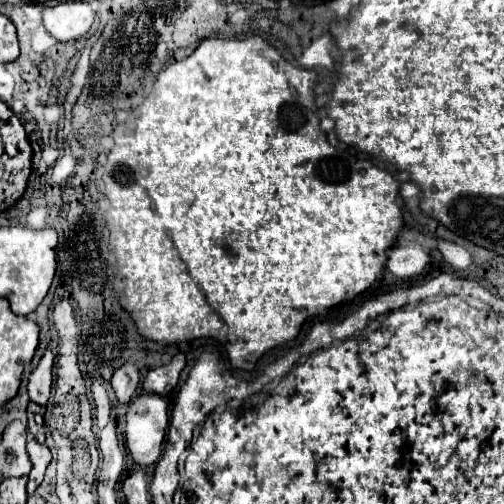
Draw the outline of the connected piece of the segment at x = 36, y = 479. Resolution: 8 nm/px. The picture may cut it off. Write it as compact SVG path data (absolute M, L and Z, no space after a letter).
M30 434L28 436L28 454L32 460L32 472L28 474L28 486L26 488L28 488L28 492L34 492L44 478L46 466L50 464L50 450L46 444L36 442L36 438Z

